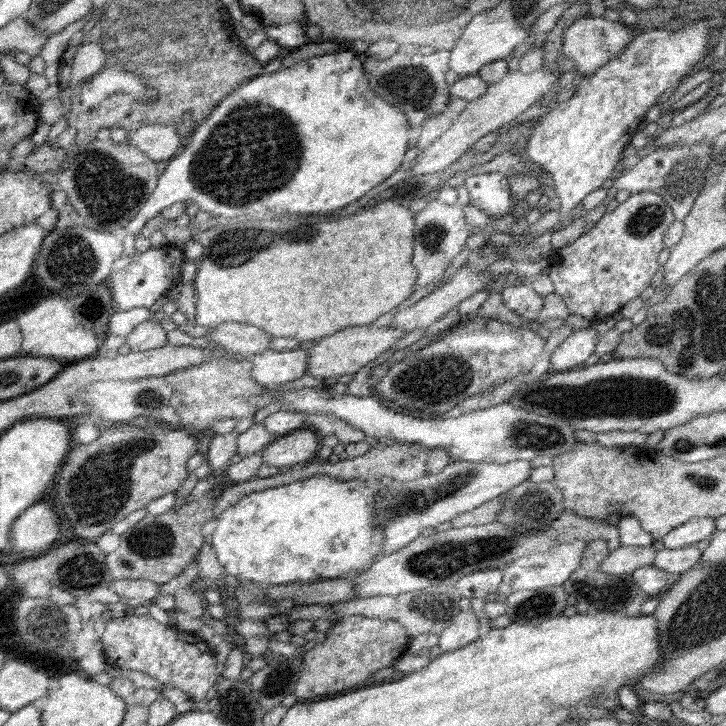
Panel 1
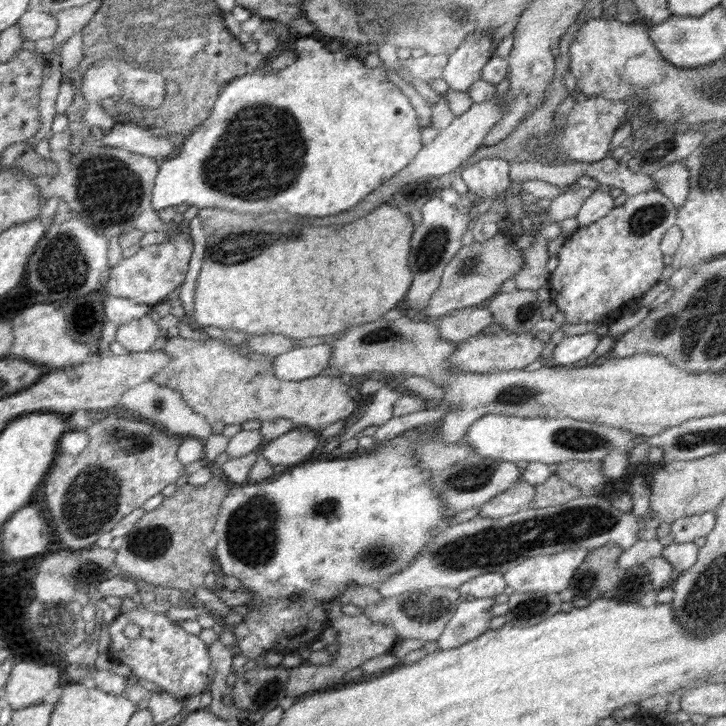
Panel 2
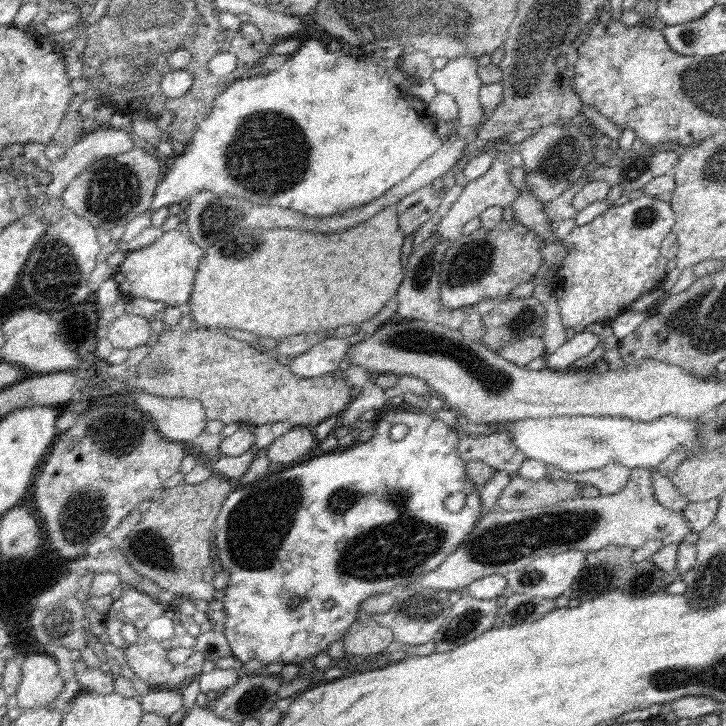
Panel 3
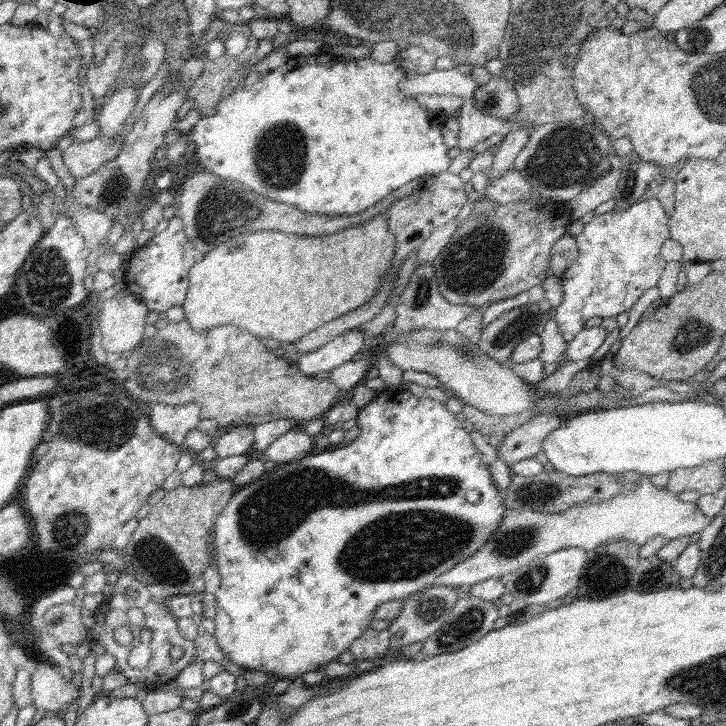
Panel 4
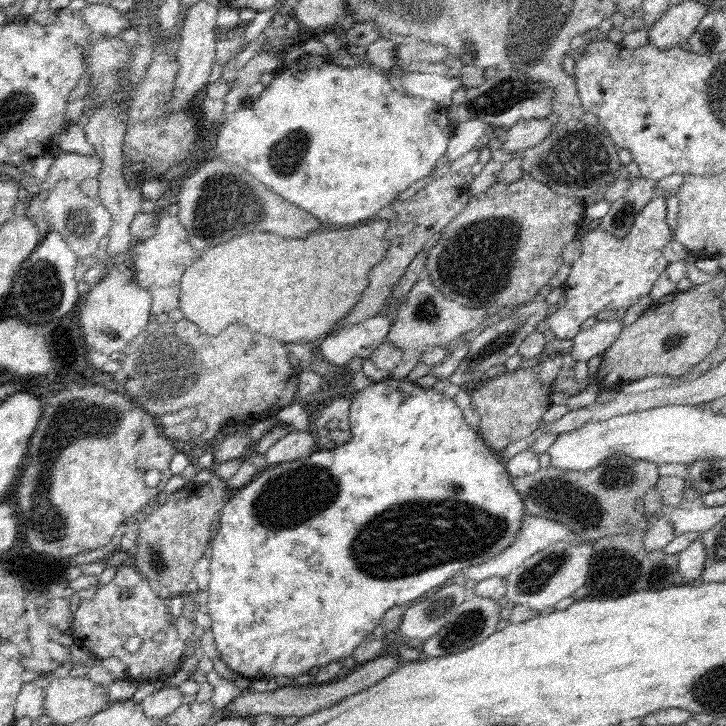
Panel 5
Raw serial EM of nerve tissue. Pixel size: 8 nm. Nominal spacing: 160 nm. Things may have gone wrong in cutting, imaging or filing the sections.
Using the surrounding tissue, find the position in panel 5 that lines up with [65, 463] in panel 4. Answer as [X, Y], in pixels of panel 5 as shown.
[65, 463]

